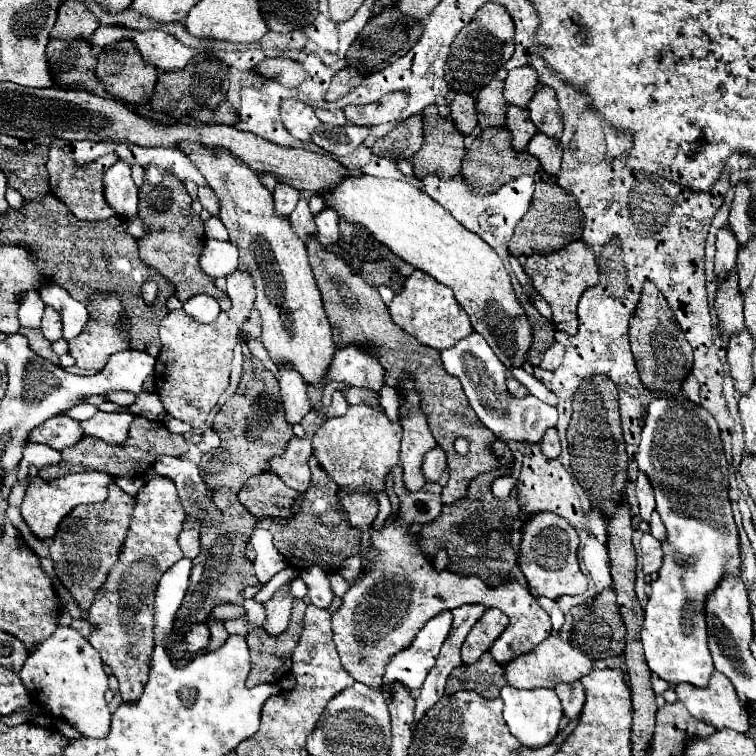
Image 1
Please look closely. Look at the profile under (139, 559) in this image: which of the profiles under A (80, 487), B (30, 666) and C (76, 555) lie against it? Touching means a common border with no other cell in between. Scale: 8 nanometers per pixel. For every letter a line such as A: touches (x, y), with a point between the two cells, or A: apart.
A: apart
B: touches (95, 649)
C: touches (118, 557)

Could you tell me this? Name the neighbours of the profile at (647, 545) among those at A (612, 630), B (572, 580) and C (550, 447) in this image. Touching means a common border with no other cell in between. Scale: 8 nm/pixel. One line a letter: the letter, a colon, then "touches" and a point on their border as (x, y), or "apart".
A: apart
B: apart
C: apart

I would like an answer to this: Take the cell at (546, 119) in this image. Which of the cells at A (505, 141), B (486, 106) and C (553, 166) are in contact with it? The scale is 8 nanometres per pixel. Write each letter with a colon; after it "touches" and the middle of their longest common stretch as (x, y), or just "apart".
A: apart
B: apart
C: touches (548, 135)

